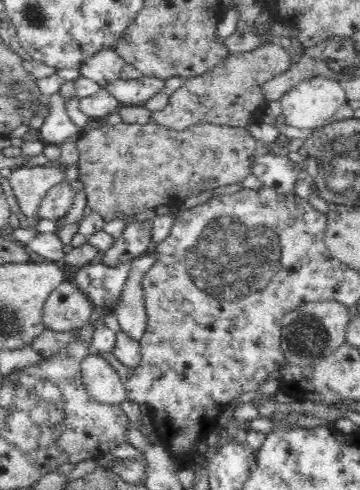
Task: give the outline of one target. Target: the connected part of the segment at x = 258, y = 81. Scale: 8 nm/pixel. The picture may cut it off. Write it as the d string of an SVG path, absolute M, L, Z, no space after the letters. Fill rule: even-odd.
M276 41L257 46L249 52L224 54L213 68L186 79L174 93L169 94L169 104L163 111L152 113L152 120L179 132L205 123L247 128L248 124L255 122L255 108L266 106L264 86L290 69L294 51L292 47L285 48Z

